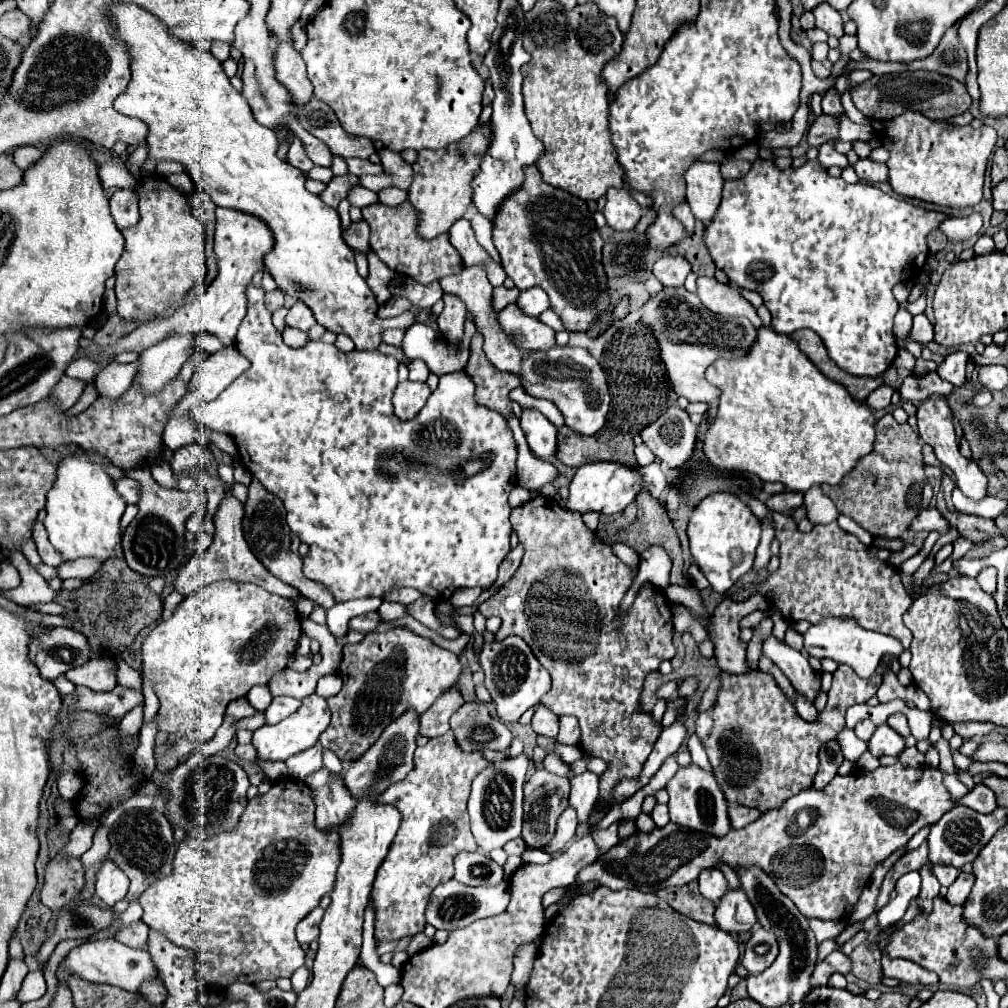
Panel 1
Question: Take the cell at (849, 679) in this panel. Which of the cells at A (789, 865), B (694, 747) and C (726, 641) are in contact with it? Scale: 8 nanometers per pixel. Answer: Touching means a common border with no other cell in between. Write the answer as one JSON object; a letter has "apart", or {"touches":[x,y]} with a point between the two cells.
{"A":{"touches":[787,799]},"B":{"touches":[705,751]},"C":{"touches":[737,673]}}

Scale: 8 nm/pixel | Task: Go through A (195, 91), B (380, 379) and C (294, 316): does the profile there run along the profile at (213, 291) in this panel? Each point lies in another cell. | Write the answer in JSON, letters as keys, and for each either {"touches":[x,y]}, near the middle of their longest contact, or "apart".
{"A":{"touches":[261,221]},"B":{"touches":[245,311]},"C":"apart"}

